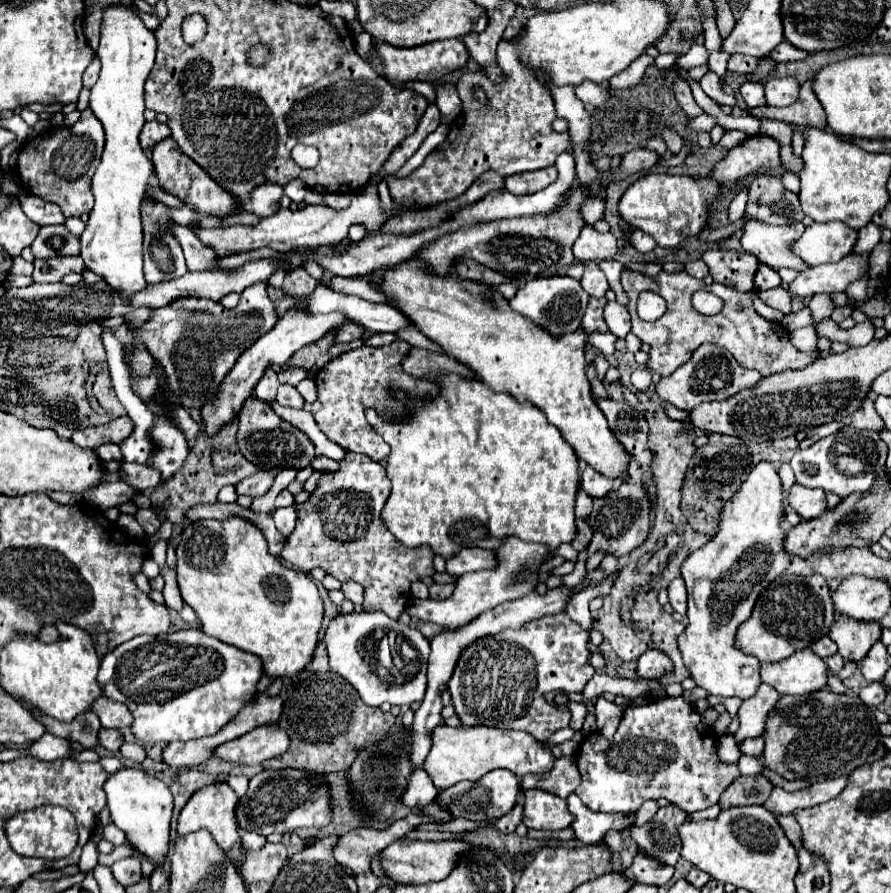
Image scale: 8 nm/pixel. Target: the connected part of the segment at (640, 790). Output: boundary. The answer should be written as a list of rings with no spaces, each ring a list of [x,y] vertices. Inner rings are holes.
[[[667,697],[645,703],[643,707],[627,707],[623,719],[611,739],[605,739],[599,731],[585,737],[579,753],[577,767],[583,777],[575,795],[591,809],[603,813],[629,813],[637,811],[643,801],[665,797],[683,811],[701,811],[719,801],[723,789],[739,777],[737,763],[727,765],[717,759],[715,731],[701,723],[699,713],[683,697]]]

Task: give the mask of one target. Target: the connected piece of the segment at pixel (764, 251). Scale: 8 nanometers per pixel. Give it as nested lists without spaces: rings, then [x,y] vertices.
[[[747,219],[743,225],[741,245],[747,253],[755,255],[761,263],[769,265],[771,269],[791,267],[791,269],[803,271],[807,269],[807,265],[803,265],[803,261],[799,261],[799,257],[795,257],[787,249],[787,243],[791,243],[803,231],[805,231],[803,223],[779,227],[779,225],[769,225],[757,219]]]

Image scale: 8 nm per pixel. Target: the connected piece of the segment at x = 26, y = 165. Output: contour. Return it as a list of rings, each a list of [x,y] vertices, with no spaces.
[[[91,109],[81,111],[81,119],[73,127],[51,127],[45,133],[25,141],[17,159],[17,173],[23,181],[23,189],[45,201],[57,203],[65,217],[79,217],[89,213],[93,205],[91,177],[99,165],[103,145],[103,125],[91,113]]]

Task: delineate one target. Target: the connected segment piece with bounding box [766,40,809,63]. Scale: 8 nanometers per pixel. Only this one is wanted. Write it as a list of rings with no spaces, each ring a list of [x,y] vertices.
[[[783,40],[776,48],[774,48],[766,58],[772,59],[775,62],[783,61],[798,61],[803,60],[809,53],[803,50],[799,50]]]

